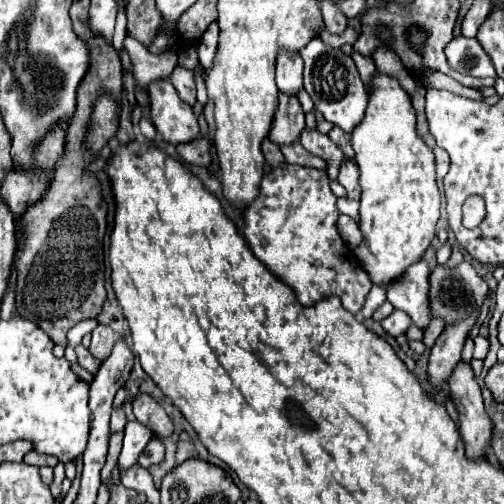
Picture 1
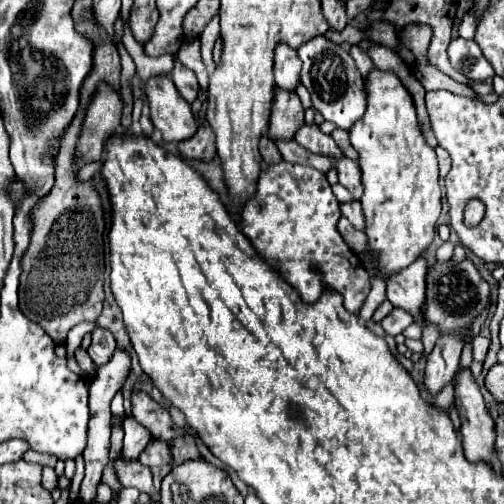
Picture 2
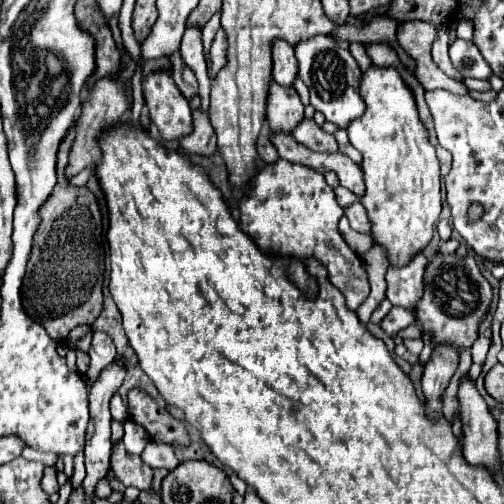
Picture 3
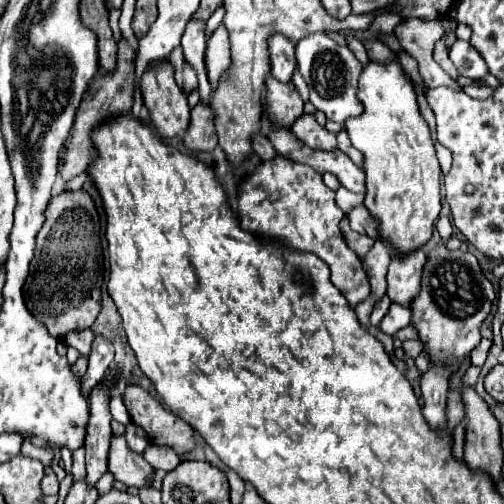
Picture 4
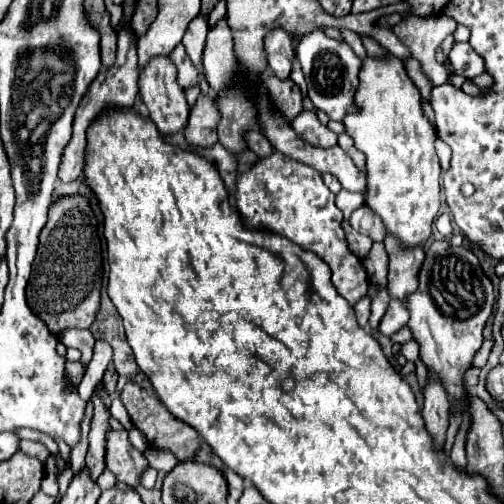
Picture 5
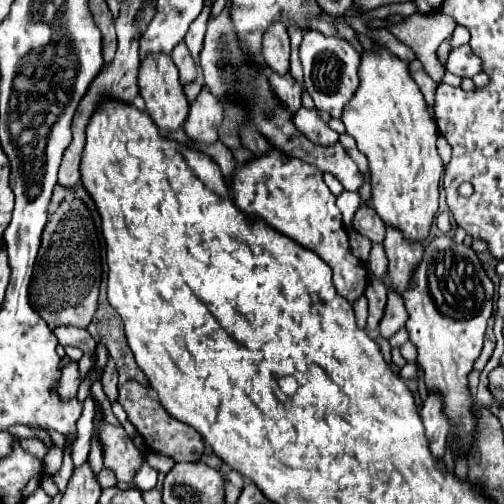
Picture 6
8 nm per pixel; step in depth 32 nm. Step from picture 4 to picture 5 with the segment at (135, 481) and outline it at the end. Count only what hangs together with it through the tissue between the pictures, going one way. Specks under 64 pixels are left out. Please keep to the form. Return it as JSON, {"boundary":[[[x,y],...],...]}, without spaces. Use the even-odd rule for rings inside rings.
{"boundary":[[[124,428],[108,432],[106,440],[106,468],[112,470],[118,482],[128,486],[138,486],[140,474],[148,468],[148,462],[142,452],[136,452],[128,440],[128,432]]]}

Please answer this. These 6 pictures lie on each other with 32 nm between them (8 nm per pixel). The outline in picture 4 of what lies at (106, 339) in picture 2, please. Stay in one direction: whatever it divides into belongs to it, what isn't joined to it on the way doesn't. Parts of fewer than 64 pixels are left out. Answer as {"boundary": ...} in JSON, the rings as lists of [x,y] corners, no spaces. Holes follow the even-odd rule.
{"boundary":[[[96,336],[92,344],[92,354],[88,360],[88,370],[82,378],[82,392],[86,396],[90,396],[92,388],[104,378],[112,360],[114,360],[114,346],[104,336]]]}

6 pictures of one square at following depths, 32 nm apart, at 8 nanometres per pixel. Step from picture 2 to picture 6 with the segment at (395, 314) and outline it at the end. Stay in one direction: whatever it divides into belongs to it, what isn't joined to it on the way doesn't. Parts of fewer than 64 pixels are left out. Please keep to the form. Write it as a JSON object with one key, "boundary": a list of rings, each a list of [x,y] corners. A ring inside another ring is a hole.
{"boundary":[[[388,292],[386,310],[384,310],[384,316],[380,320],[380,336],[390,338],[392,334],[396,334],[406,324],[406,320],[408,320],[408,312],[404,308],[400,294]]]}

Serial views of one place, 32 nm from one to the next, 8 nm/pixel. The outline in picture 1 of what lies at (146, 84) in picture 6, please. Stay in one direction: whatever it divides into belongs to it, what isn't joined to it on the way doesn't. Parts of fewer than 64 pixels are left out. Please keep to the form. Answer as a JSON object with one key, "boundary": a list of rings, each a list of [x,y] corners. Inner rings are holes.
{"boundary":[[[170,78],[150,82],[146,92],[150,96],[150,120],[156,130],[160,130],[164,142],[182,144],[200,134],[196,114],[184,100],[180,100]]]}

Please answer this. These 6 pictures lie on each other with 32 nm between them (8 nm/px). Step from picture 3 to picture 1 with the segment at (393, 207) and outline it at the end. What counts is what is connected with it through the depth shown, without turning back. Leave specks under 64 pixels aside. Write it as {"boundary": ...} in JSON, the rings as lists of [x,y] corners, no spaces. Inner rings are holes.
{"boundary":[[[376,72],[372,76],[370,98],[364,120],[352,130],[350,140],[356,152],[356,164],[360,168],[360,230],[364,234],[364,242],[354,254],[360,258],[364,270],[370,274],[374,284],[390,286],[394,278],[398,278],[410,264],[418,262],[432,238],[436,236],[436,222],[440,218],[440,190],[436,184],[436,162],[434,152],[424,144],[424,140],[416,134],[416,112],[412,108],[410,96],[402,90],[396,78]]]}

